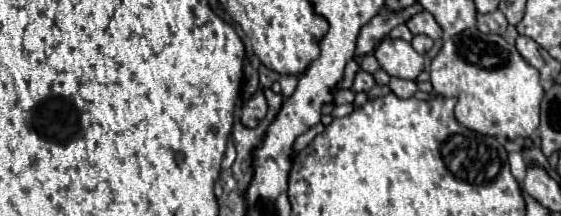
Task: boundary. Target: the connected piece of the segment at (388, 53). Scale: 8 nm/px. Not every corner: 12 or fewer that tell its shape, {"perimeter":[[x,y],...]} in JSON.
{"perimeter":[[382,39],[374,57],[390,77],[416,79],[424,57],[404,39]]}

